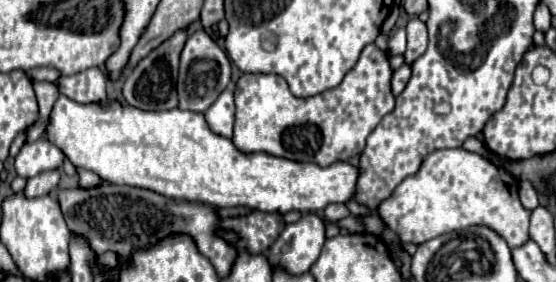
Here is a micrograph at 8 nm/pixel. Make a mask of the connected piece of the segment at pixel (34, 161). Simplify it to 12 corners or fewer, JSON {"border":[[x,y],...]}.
{"border":[[48,139],[24,143],[20,177],[34,177],[62,165],[64,153]]}

